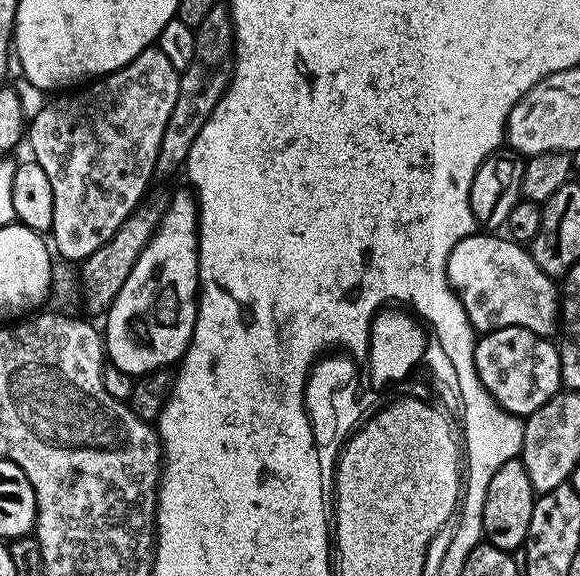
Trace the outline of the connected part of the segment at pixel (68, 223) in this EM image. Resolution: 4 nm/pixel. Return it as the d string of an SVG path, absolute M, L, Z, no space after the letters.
M150 47L122 69L106 73L104 77L76 91L54 96L57 97L54 101L53 98L46 100L39 115L28 122L27 145L33 148L32 160L43 167L51 183L51 195L55 195L51 245L58 258L66 257L74 263L84 261L99 251L99 247L103 247L103 243L107 243L107 239L119 231L133 208L141 204L150 188L149 180L155 177L159 143L167 128L167 119L171 119L171 110L175 108L180 78L180 72L171 67L167 55L163 55L161 49Z

